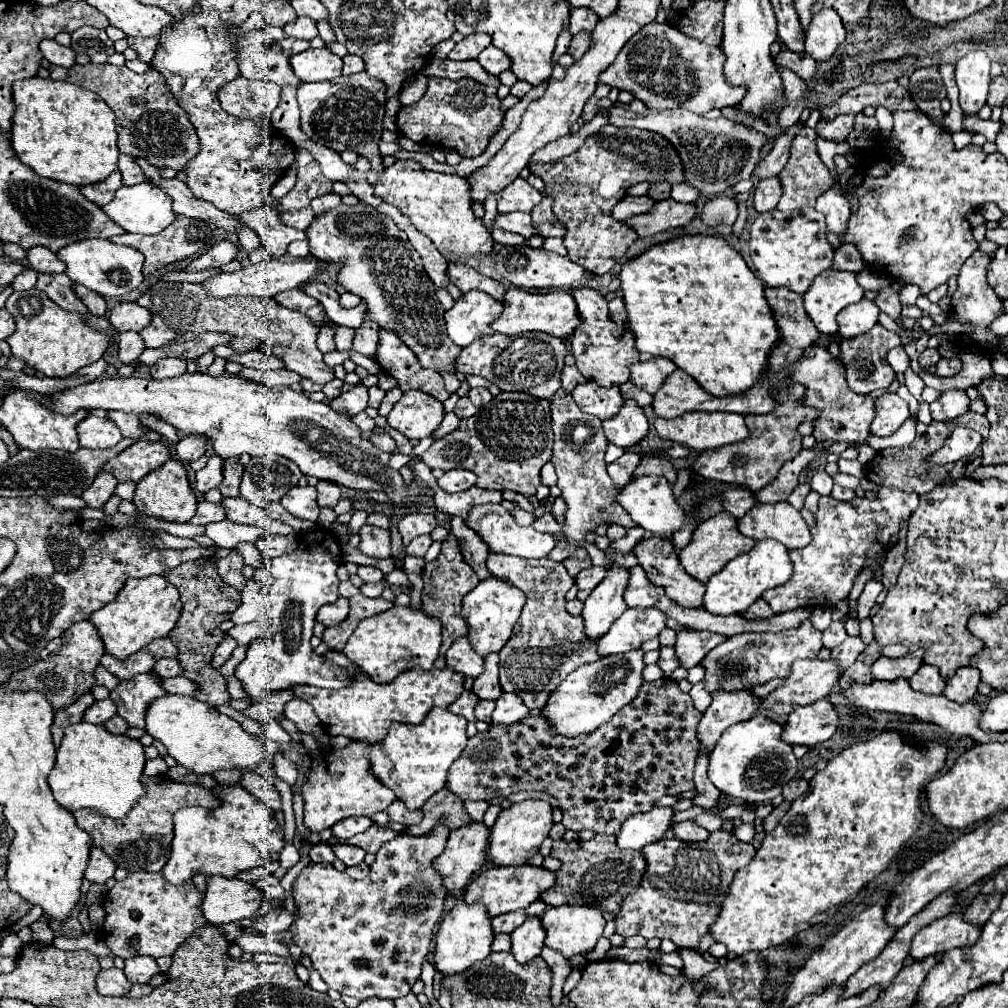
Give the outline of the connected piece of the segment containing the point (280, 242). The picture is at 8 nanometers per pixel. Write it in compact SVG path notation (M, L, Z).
M270 195L266 199L266 203L260 207L260 209L254 209L254 211L248 211L244 215L240 215L240 219L258 233L260 241L264 247L268 247L270 255L272 257L284 257L286 255L286 249L292 241L302 241L306 239L306 233L304 231L298 231L294 227L288 227L288 225L282 225L280 221L280 213L274 213L270 209L274 197Z

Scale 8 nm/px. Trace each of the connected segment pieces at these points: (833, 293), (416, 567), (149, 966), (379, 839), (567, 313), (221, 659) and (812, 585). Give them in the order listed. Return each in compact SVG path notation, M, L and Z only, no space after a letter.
M824 271L818 275L804 295L804 307L816 329L824 335L836 335L836 315L864 297L864 289L856 283L856 275L848 271Z
M406 555L404 557L404 569L410 571L410 573L422 573L424 569L424 559L422 557L416 557L416 555Z
M130 957L126 959L124 975L130 983L148 983L156 973L160 973L154 957Z
M372 825L372 827L376 827L376 829L368 829L366 833L354 837L354 839L348 839L348 843L358 845L358 847L366 849L368 853L376 853L382 847L382 843L386 843L388 839L394 839L394 835L400 835L400 833L390 831L390 837L386 837L384 827L380 827L380 825Z
M508 289L504 293L504 311L502 317L492 323L496 333L502 335L522 335L528 331L544 331L556 337L568 337L580 323L576 313L574 297L568 291L550 291L550 293L528 293L522 289Z
M224 639L220 645L218 645L218 649L216 649L216 653L214 653L214 659L212 659L212 667L216 667L216 669L220 669L228 659L230 659L230 655L232 655L232 651L236 649L236 641L234 639Z
M880 487L878 499L874 499L874 501L870 501L866 497L862 497L862 499L856 497L854 501L846 503L846 501L836 501L832 497L820 497L818 511L814 513L816 523L810 529L812 543L802 549L790 551L790 561L794 565L794 573L792 573L790 581L766 591L766 595L762 595L762 599L770 605L770 609L774 613L786 613L786 611L792 611L798 607L828 607L828 605L836 605L848 597L848 593L854 585L854 579L858 577L858 573L864 567L872 567L876 571L876 579L882 579L882 567L876 565L876 555L888 553L890 537L900 531L900 521L908 521L912 507L918 507L916 493L904 493L900 489L890 489L890 487Z

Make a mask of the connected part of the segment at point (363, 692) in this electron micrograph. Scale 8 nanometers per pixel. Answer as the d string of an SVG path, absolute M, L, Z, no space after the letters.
M334 653L334 657L336 655L338 655L336 663L346 665L346 669L354 673L354 681L348 687L344 689L320 689L310 685L294 687L294 697L304 699L314 707L314 713L322 721L326 733L332 737L344 735L352 741L370 741L370 743L382 741L388 733L390 723L398 721L398 723L418 725L424 721L430 709L448 707L464 691L462 687L464 677L458 675L456 671L450 671L448 667L444 669L432 667L430 671L422 671L422 667L414 667L414 671L406 671L398 675L392 683L378 684L370 681L360 671L356 671L352 663L348 663L346 657L342 657L342 653Z

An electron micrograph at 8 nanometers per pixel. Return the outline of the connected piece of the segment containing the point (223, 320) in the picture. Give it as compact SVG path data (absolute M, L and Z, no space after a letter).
M156 283L152 285L138 301L138 305L146 307L152 311L152 323L140 331L144 345L158 349L170 343L178 343L178 341L190 341L196 339L200 333L204 331L214 331L214 333L230 333L232 339L228 343L228 347L232 347L236 353L246 353L246 351L254 351L260 349L264 353L272 353L278 359L284 361L286 369L296 371L302 377L310 377L314 383L326 385L328 381L334 379L334 371L324 363L322 353L316 347L316 337L318 337L318 327L312 325L308 321L306 315L298 313L298 311L290 311L286 307L282 307L276 299L262 299L262 297L226 297L226 299L210 299L202 287L202 283Z

